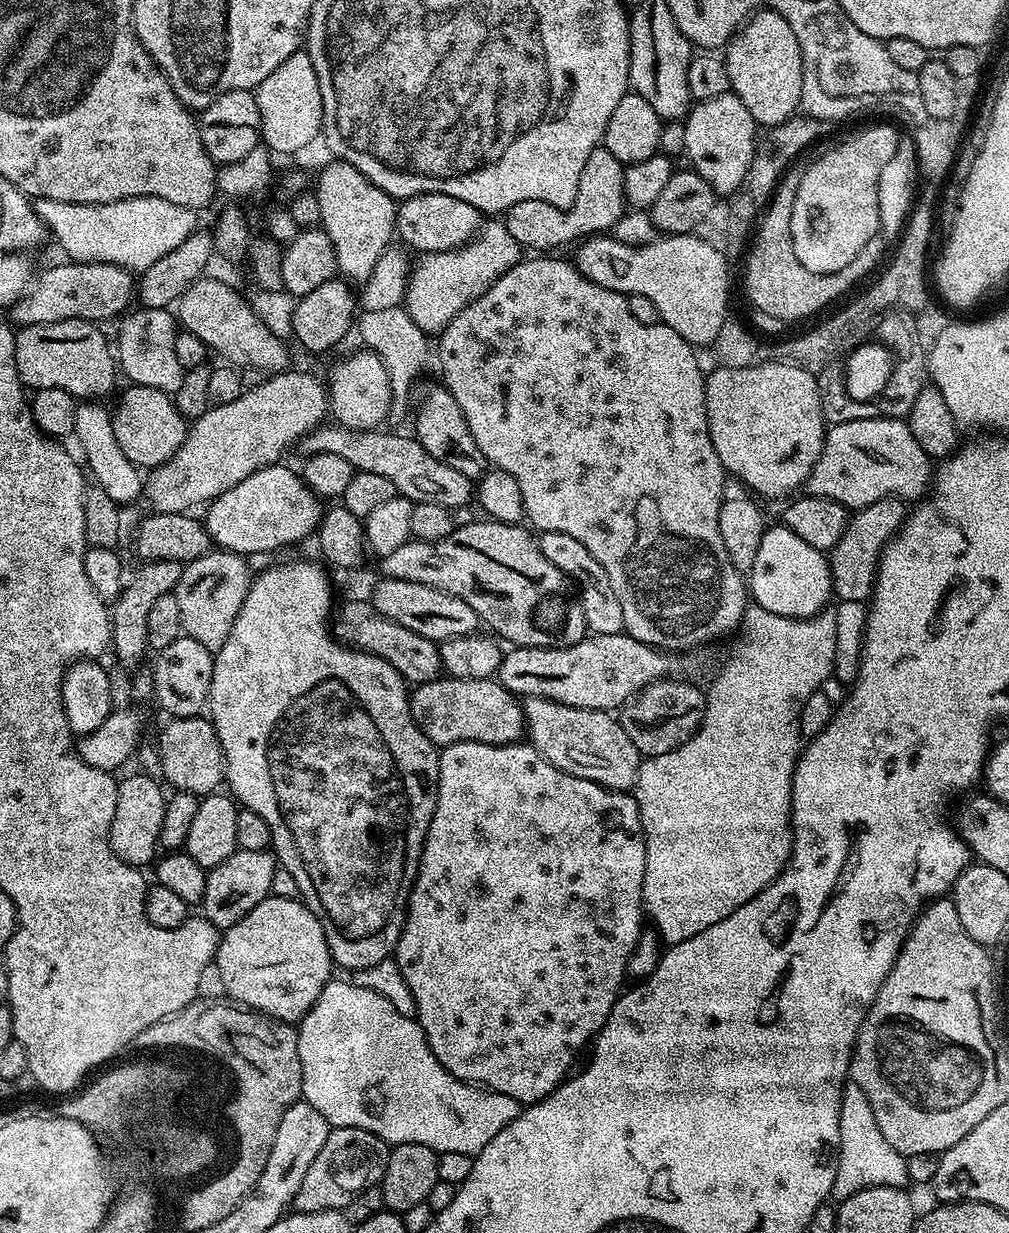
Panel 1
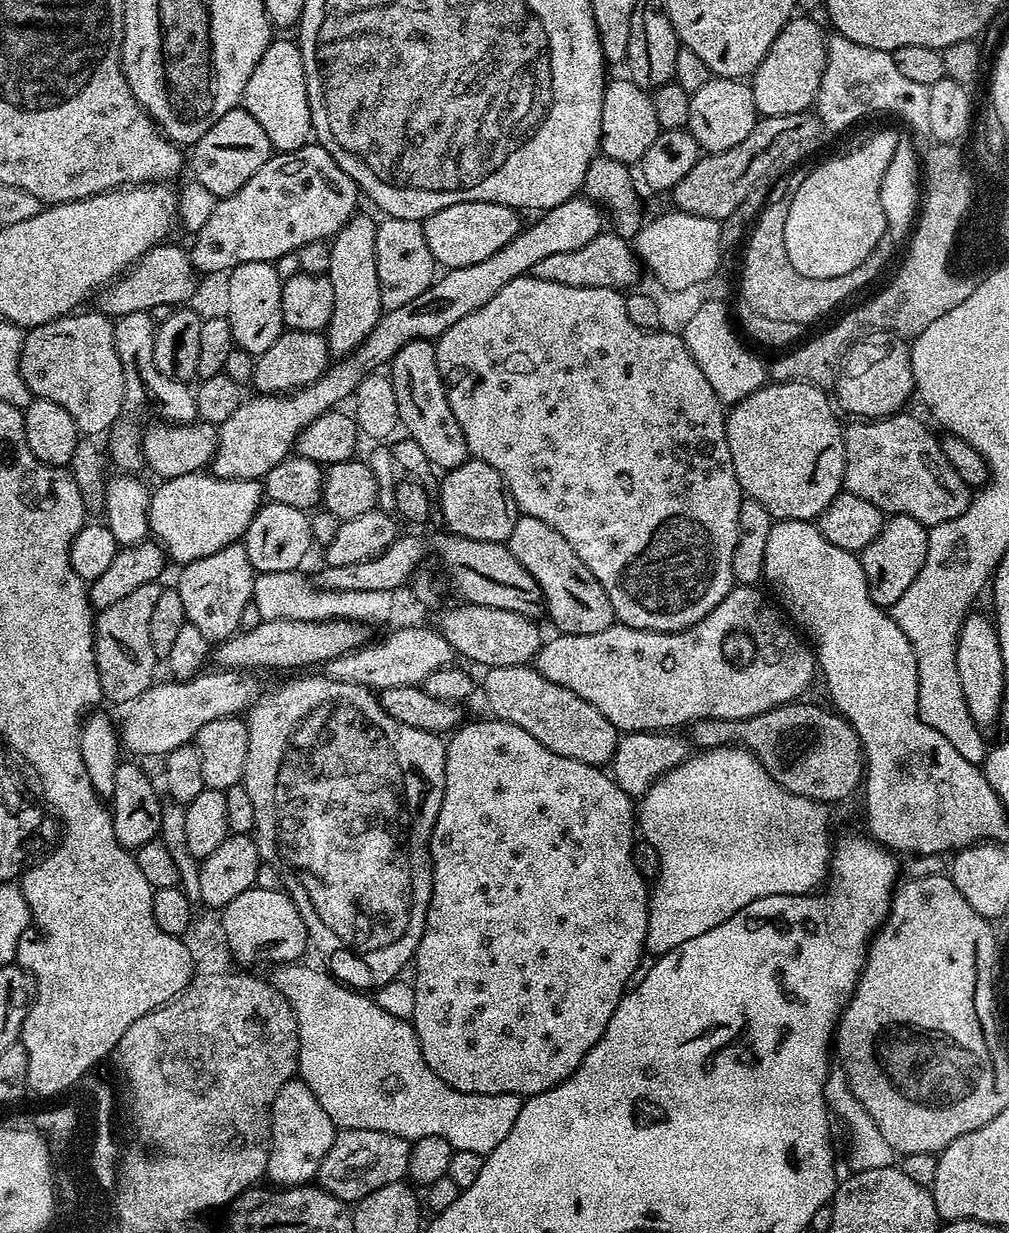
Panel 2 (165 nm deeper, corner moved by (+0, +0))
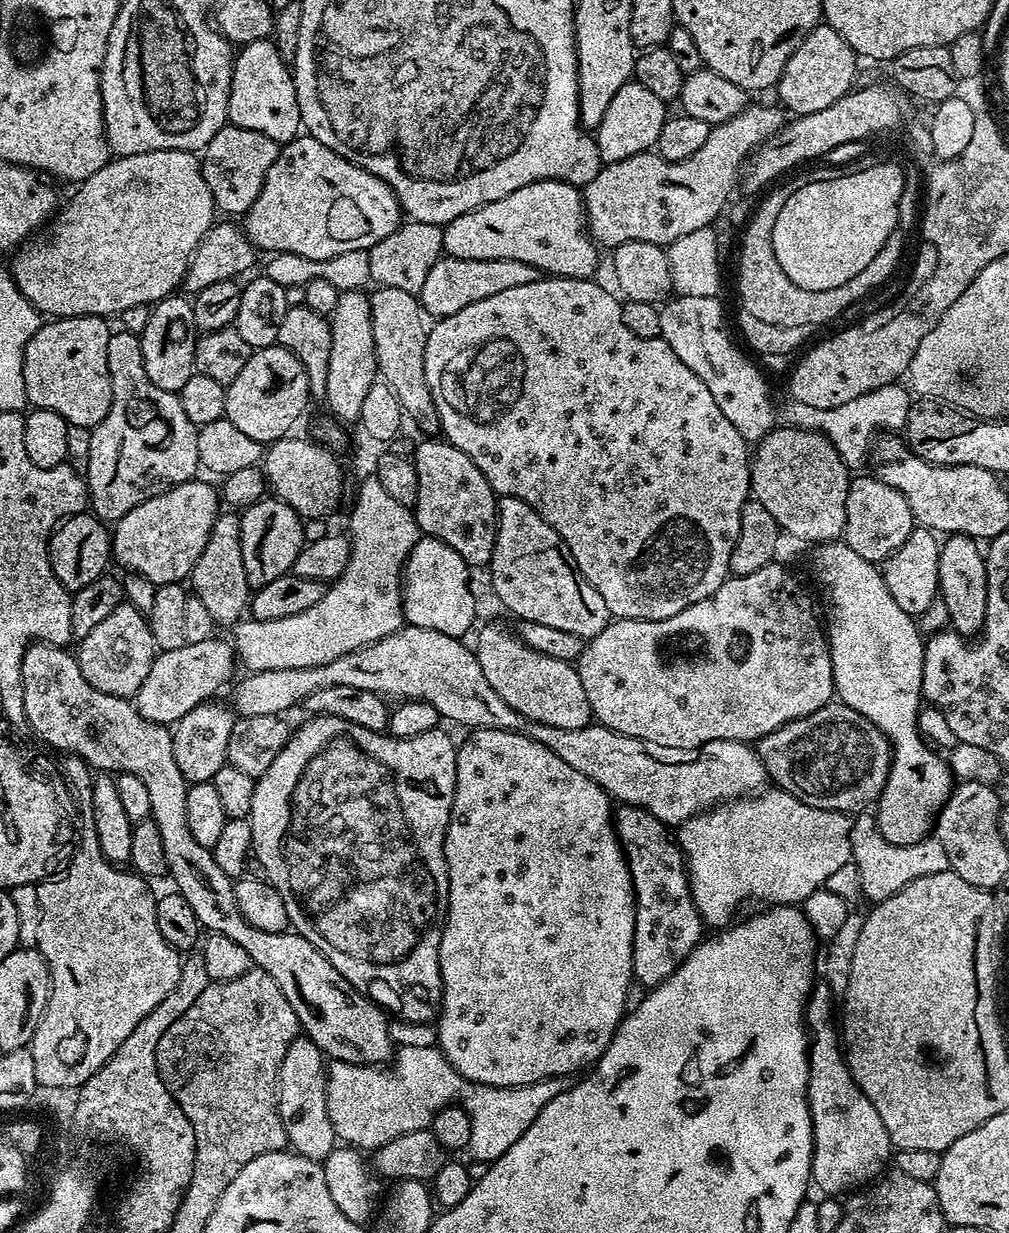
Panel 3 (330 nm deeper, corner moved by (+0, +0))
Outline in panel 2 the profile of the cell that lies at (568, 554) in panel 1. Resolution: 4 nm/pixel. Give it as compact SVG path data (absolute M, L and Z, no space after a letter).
M520 514L514 522L514 534L510 534L506 543L514 558L518 558L534 582L538 582L540 593L544 596L546 616L548 612L557 633L565 636L598 634L612 627L614 621L608 616L612 607L606 590L602 590L598 578L586 570L582 558L574 554L570 542L566 542L556 528L546 526L546 522L538 522L538 518Z

